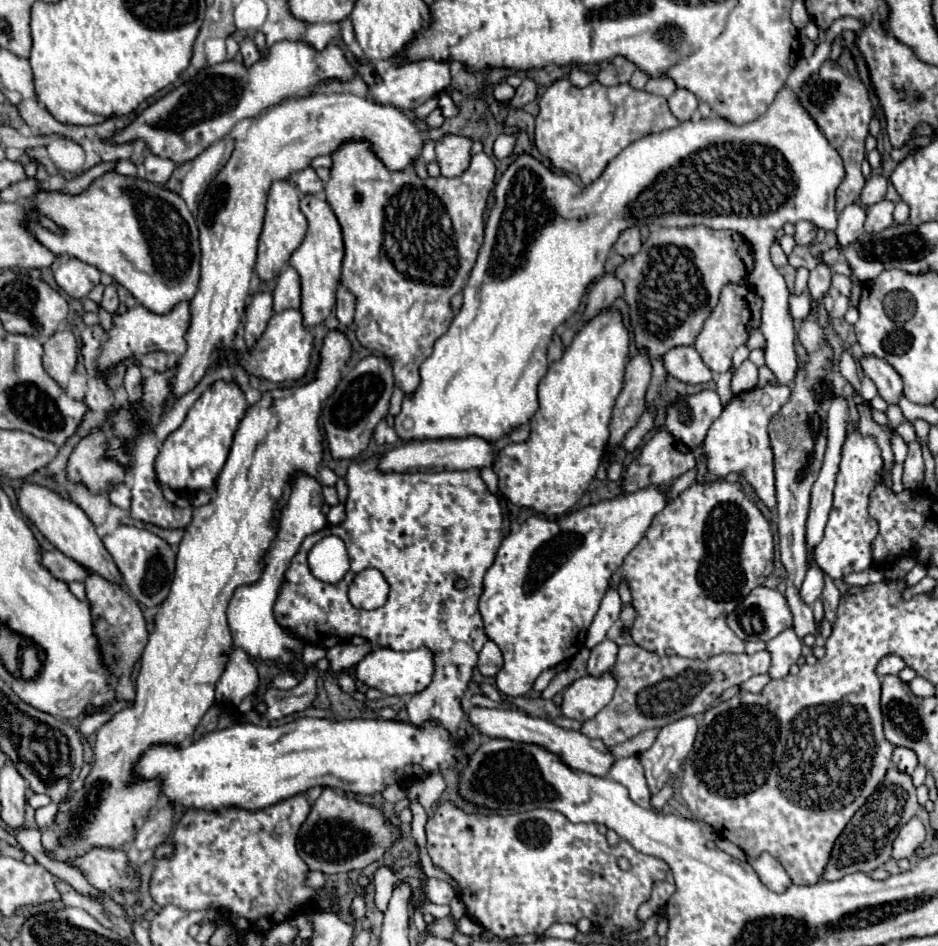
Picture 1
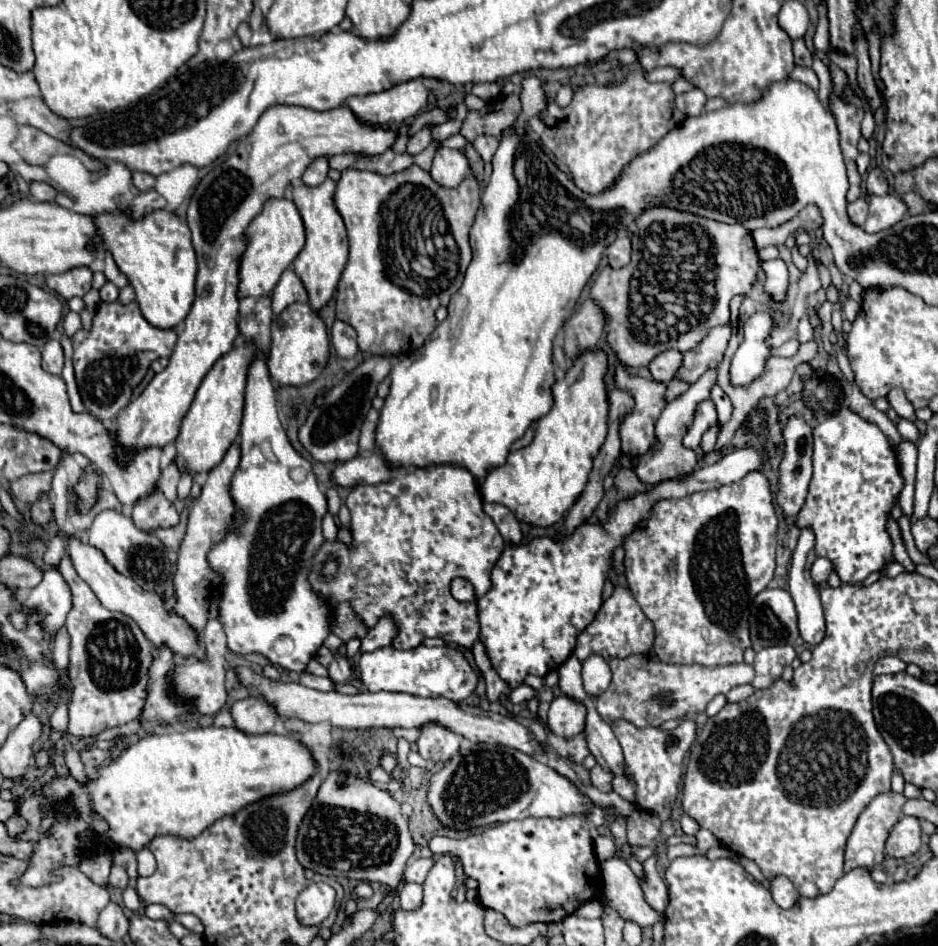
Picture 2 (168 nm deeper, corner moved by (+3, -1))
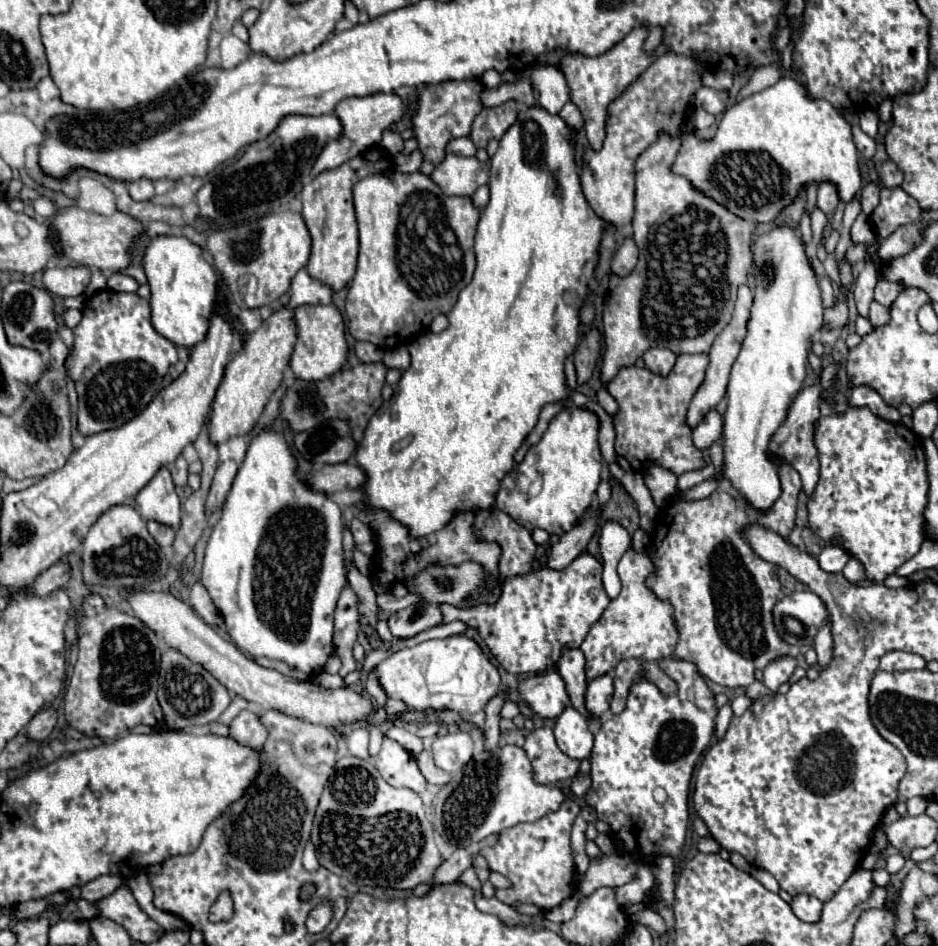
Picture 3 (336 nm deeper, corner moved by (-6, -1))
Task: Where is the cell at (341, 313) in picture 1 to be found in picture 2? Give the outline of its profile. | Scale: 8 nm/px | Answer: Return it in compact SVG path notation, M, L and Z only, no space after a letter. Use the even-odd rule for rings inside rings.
M335 321L331 327L331 341L335 351L339 353L339 357L353 357L359 349L357 349L357 335L355 329L345 323L345 321Z

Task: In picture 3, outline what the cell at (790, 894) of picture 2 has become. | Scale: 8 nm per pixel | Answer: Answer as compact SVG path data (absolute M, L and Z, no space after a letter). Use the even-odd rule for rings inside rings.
M796 895L790 907L792 907L792 911L796 913L796 917L802 919L802 921L806 921L806 923L816 923L816 921L820 921L822 903L820 903L816 897Z

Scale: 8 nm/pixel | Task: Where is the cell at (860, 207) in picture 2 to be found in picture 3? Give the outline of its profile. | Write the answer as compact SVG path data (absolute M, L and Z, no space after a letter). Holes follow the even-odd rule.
M868 183L868 185L864 185L862 187L862 197L860 197L860 203L862 203L862 211L866 213L866 215L870 215L872 211L874 211L874 207L878 205L878 201L880 201L880 187L878 187L878 183Z

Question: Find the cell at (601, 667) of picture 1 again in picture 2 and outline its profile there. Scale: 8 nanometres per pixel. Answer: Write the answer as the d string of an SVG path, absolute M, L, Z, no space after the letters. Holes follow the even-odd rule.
M595 653L583 661L583 687L591 697L601 695L611 681L611 669L607 657Z

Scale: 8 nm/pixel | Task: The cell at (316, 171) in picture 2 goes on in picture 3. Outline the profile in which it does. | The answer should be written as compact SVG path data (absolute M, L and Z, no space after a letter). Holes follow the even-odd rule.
M374 93L374 95L366 95L366 97L348 97L348 99L342 99L336 105L336 109L334 109L334 115L342 123L342 135L338 139L332 139L332 141L328 141L324 145L322 153L318 155L318 159L316 159L314 167L312 167L312 177L316 177L322 171L336 169L342 163L350 161L352 157L364 153L366 149L370 149L372 145L378 145L380 137L382 137L382 131L388 129L392 123L400 121L406 115L406 111L408 111L406 101L400 99L394 93Z

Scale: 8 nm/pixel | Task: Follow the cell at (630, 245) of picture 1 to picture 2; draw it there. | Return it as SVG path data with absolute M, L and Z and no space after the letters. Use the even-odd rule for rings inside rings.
M617 237L607 247L607 257L609 257L609 265L613 269L619 269L619 267L627 265L629 259L631 259L631 241L629 241L629 237Z

